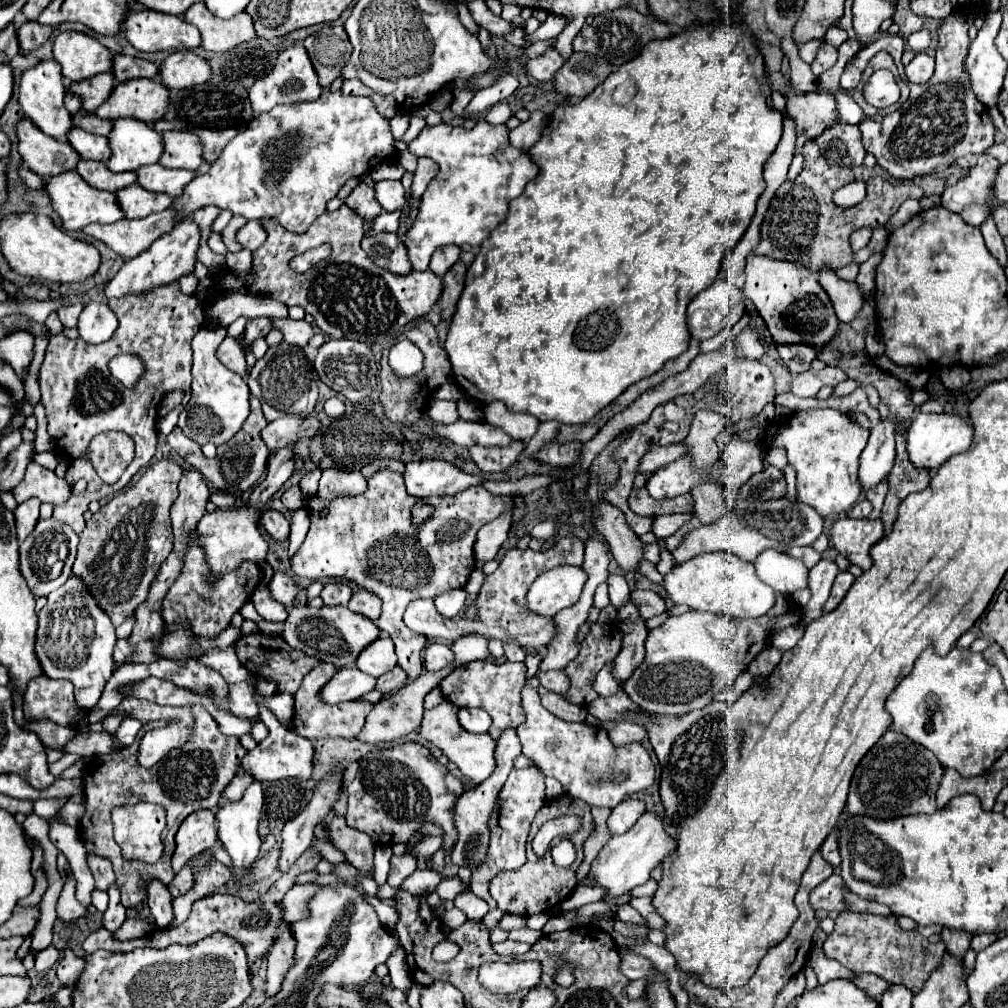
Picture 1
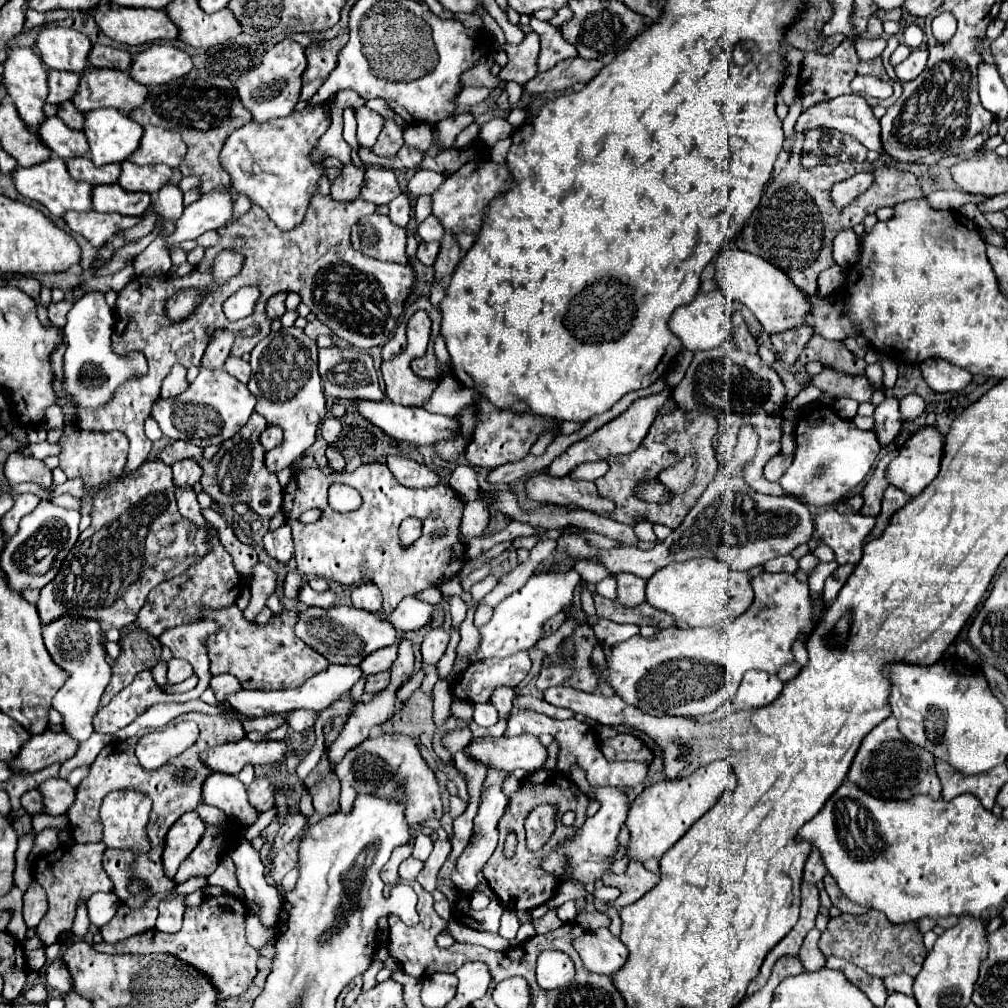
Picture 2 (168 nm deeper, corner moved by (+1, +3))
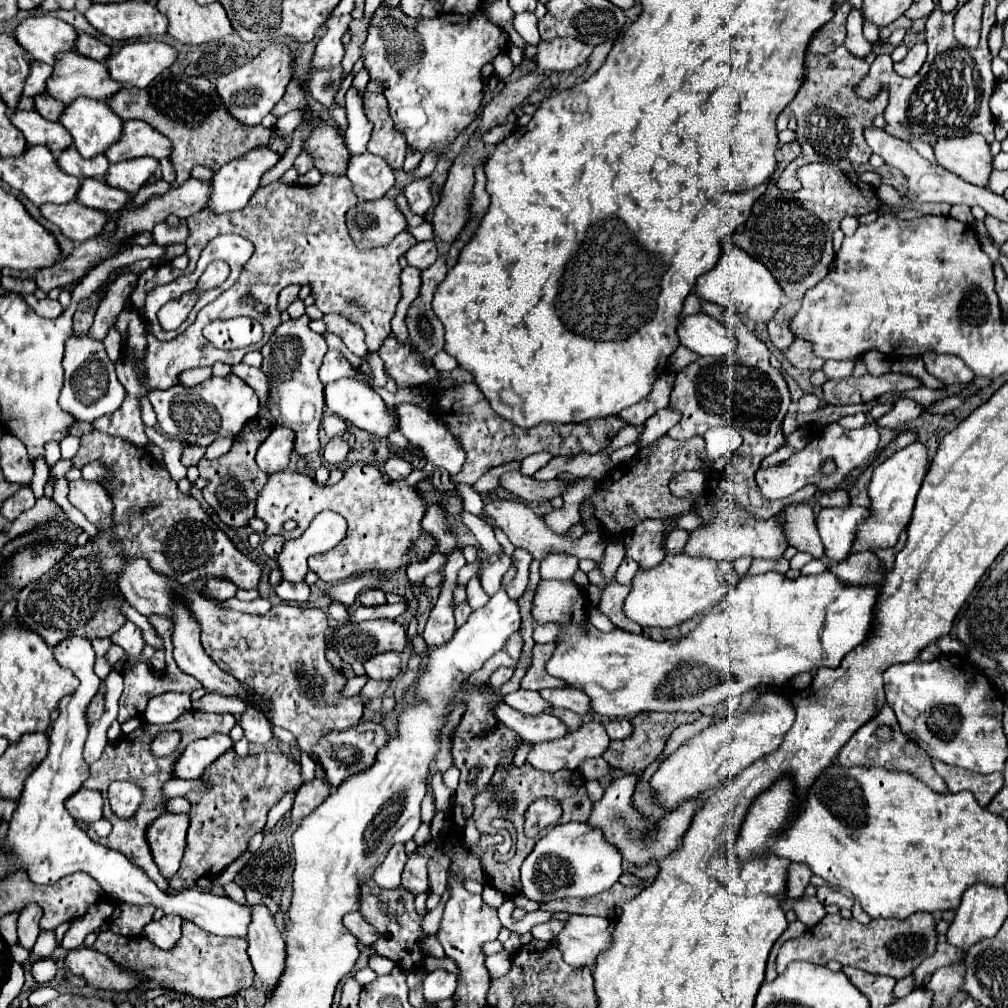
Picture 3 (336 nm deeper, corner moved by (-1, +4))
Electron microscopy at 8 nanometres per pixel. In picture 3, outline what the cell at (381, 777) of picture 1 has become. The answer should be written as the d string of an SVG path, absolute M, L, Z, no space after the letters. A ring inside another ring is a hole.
M359 722L357 726L351 726L343 732L329 732L321 736L321 740L311 748L311 752L319 762L319 766L323 768L331 786L339 786L343 778L349 778L351 774L363 772L365 766L371 766L371 762L375 762L375 754L379 752L379 746L383 746L387 738L389 734L379 722Z

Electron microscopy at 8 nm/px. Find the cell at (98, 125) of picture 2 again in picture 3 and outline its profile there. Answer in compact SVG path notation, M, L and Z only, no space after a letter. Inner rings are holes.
M75 98L71 104L67 104L59 116L59 124L71 134L73 146L85 158L103 154L107 146L111 146L111 142L119 140L121 126L123 126L121 118L115 118L115 114L111 114L111 108L103 100L91 100L91 98Z

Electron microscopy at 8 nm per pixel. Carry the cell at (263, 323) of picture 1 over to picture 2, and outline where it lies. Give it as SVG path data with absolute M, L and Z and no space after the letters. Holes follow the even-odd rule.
M277 293L277 295L273 295L273 297L267 301L265 313L267 313L267 317L269 317L271 321L283 317L283 313L285 313L285 297L287 297L287 293Z

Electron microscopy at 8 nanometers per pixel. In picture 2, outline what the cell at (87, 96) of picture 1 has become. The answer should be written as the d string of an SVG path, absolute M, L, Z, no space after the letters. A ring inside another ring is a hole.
M51 71L49 73L49 103L65 103L71 101L79 89L81 75L67 71Z

